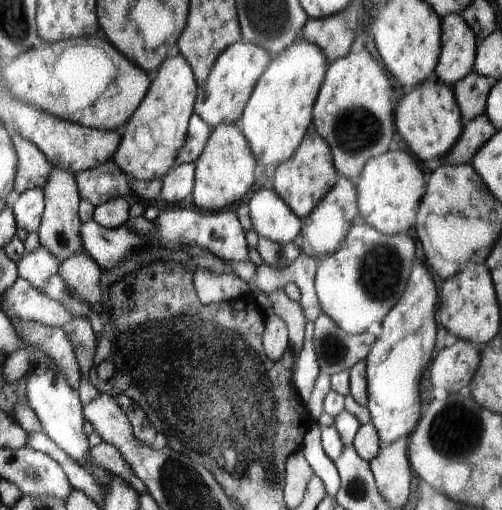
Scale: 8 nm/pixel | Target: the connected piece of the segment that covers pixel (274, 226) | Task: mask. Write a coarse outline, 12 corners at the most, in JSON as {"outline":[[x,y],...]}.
{"outline":[[261,188],[248,208],[259,238],[285,245],[302,221],[275,190]]}

